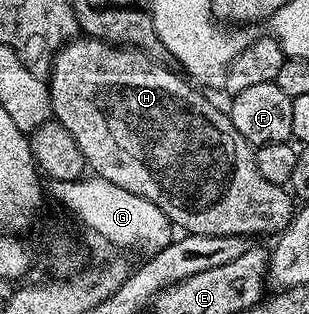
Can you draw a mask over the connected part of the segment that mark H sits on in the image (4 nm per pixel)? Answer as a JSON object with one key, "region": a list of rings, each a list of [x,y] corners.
{"region":[[[74,38],[64,44],[57,52],[56,58],[53,59],[53,68],[47,77],[53,119],[65,126],[72,138],[75,138],[76,145],[83,152],[88,171],[92,175],[107,178],[107,182],[115,182],[115,186],[123,186],[123,190],[131,190],[131,194],[139,194],[139,198],[147,198],[147,202],[155,202],[155,206],[164,210],[173,225],[182,233],[191,236],[203,234],[204,236],[254,238],[253,236],[271,235],[270,237],[272,237],[274,234],[284,232],[291,219],[291,212],[285,209],[286,189],[275,182],[267,182],[267,178],[263,178],[263,174],[259,174],[259,166],[255,166],[255,148],[232,125],[228,111],[224,107],[222,109],[216,108],[201,93],[204,91],[200,87],[190,83],[180,71],[174,70],[172,72],[167,65],[160,64],[161,62],[160,59],[150,56],[148,52],[141,52],[138,48],[126,48],[108,44],[106,40],[92,38]]]}

